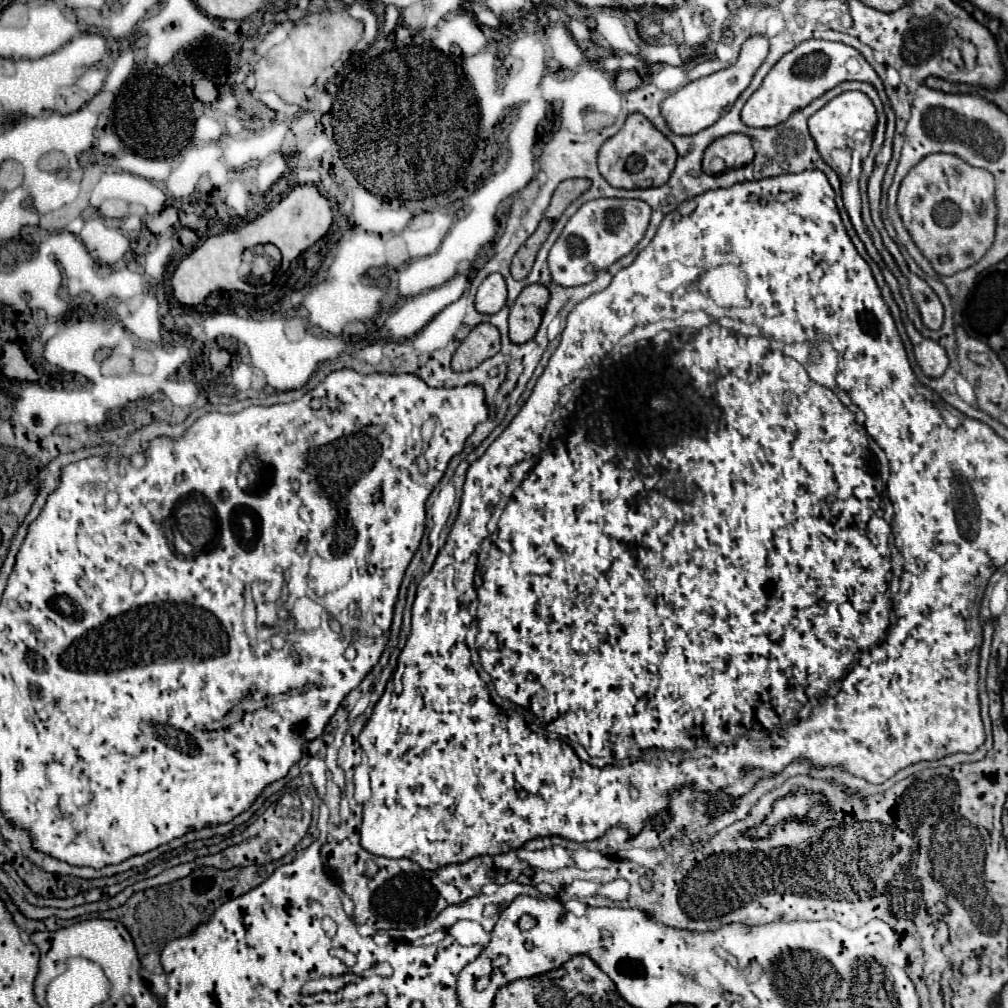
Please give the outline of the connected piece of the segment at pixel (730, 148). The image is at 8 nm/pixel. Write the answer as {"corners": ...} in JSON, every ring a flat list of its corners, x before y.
{"corners":[[728,134,728,136,722,136,718,140,714,140,706,152,704,152,704,158,702,158,702,170,710,174,710,162,712,158,722,158,726,168,724,172,728,170,734,170,734,168,742,168,746,164,750,164,750,160,754,158,754,148,752,148,752,140,744,134]]}

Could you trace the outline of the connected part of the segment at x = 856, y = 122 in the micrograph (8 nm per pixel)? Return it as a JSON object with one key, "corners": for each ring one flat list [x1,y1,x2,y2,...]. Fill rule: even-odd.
{"corners":[[844,92,844,94,836,96,824,108,820,108,814,116,810,116,810,120,808,120,810,136,814,138,816,148,818,148,820,156,822,156,822,160,830,168,840,170,836,166,836,160,834,160,834,150,850,150,850,166,848,166,846,172,842,172,842,178,840,178,840,182,842,182,842,200,844,200,844,206,848,210,848,216,850,216,850,220,852,220,852,224,854,224,860,240,866,246,866,252,880,266,880,264,884,264,884,260,880,258,880,254,876,252,876,248,872,244,872,238,864,230,864,222,862,222,862,216,860,216,860,190,858,190,858,178,860,178,860,170,862,170,862,160,870,152,874,128,876,128,876,110,874,110,870,98,866,94,862,94,862,92],[856,136,858,136,858,144,854,140]]}

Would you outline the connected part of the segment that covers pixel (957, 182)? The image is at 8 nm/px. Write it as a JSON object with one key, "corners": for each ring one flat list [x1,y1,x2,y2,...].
{"corners":[[930,154,902,180,898,212,914,244,940,276,952,276,976,264,994,242,994,176,972,168,954,154]]}

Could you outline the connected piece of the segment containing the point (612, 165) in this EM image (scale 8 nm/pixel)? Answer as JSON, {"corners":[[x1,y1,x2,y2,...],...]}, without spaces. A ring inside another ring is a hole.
{"corners":[[632,114,632,116,628,116,622,130,616,136,612,136,610,140,606,140,606,144,602,144,602,148,598,150,598,170,602,172,602,178,614,188,624,188,624,190,656,188,658,184,664,184,670,178,676,158,678,158,678,154,676,154,674,146,670,144,670,140,664,134,660,134,642,114],[632,154,638,154,644,158,644,170,638,174,630,174,626,170,626,160]]}

